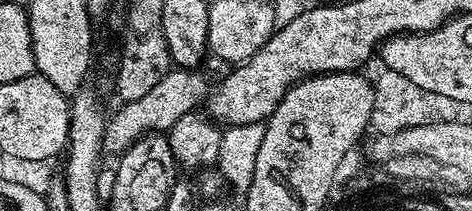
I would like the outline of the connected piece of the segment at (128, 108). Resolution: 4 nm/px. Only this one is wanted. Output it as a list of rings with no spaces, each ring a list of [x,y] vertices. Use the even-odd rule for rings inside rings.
[[[171,68],[146,96],[123,103],[120,106],[121,110],[113,118],[111,115],[107,119],[103,149],[113,156],[119,156],[128,147],[133,146],[142,135],[149,132],[166,132],[181,116],[193,113],[199,107],[196,105],[199,102],[201,105],[210,90],[207,76],[199,74],[200,72],[196,68]]]

